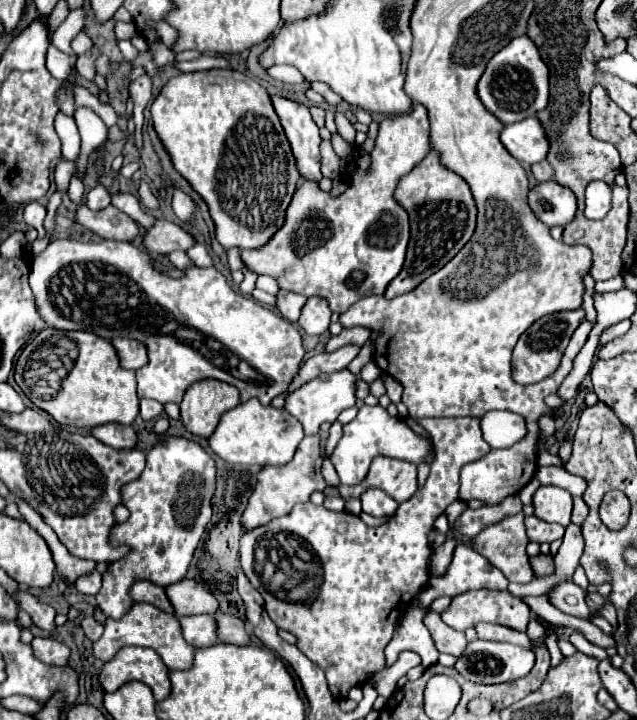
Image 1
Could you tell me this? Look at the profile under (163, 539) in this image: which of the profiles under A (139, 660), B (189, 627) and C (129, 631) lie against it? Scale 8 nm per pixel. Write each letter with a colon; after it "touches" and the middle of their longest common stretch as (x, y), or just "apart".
A: apart
B: apart
C: touches (122, 614)

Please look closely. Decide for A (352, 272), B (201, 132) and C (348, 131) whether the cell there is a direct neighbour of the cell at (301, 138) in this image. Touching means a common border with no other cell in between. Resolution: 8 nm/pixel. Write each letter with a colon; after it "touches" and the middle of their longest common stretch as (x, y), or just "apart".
A: touches (310, 179)
B: touches (286, 136)
C: apart

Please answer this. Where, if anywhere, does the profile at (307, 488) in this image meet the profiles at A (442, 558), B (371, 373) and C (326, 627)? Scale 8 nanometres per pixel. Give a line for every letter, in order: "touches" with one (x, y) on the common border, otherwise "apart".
A: apart
B: apart
C: touches (277, 517)

